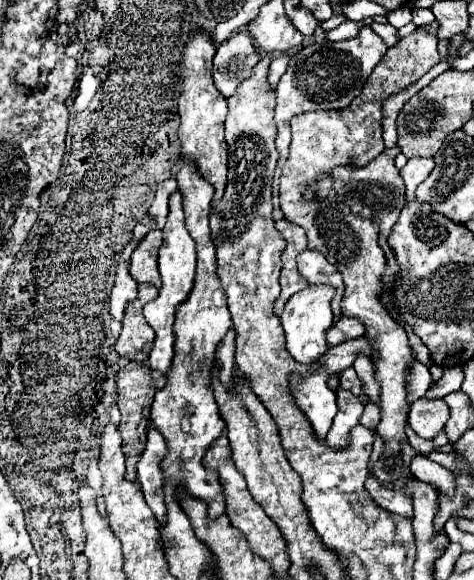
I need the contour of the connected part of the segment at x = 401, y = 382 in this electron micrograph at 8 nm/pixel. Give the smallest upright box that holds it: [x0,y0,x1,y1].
[280,21,442,483]

